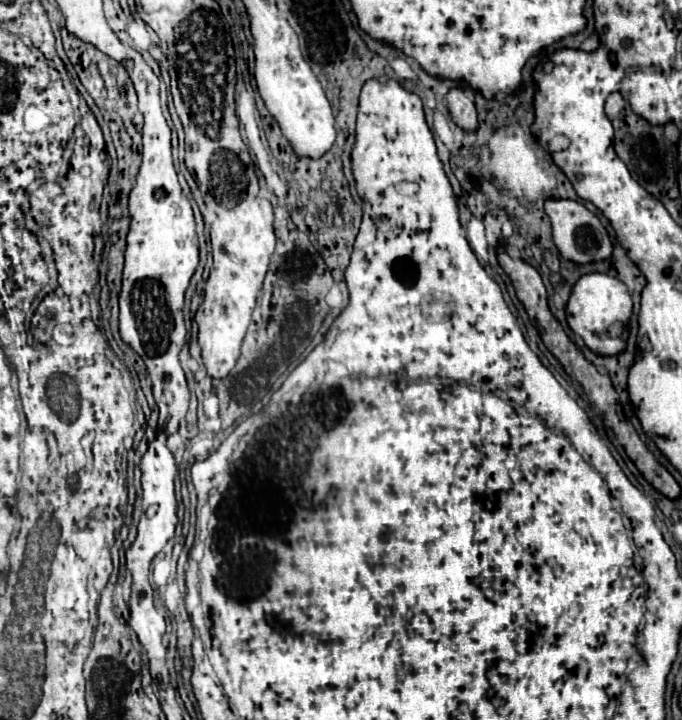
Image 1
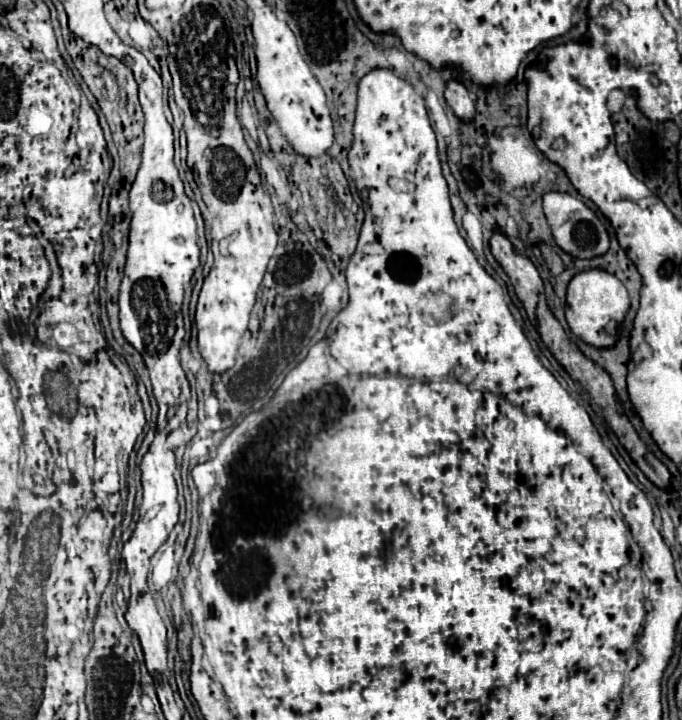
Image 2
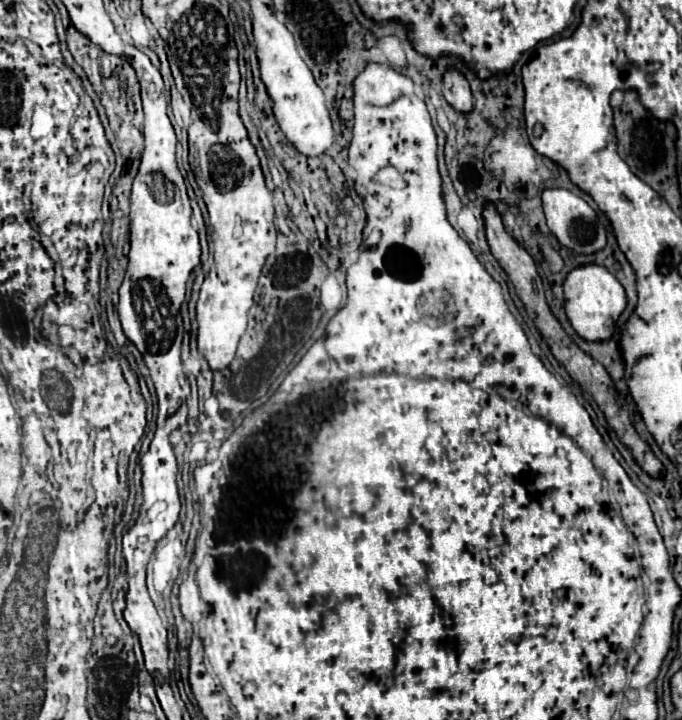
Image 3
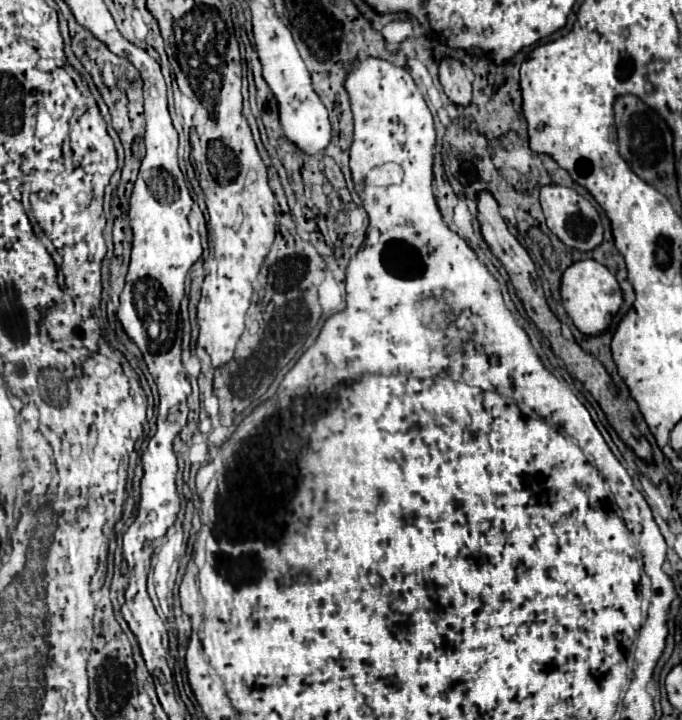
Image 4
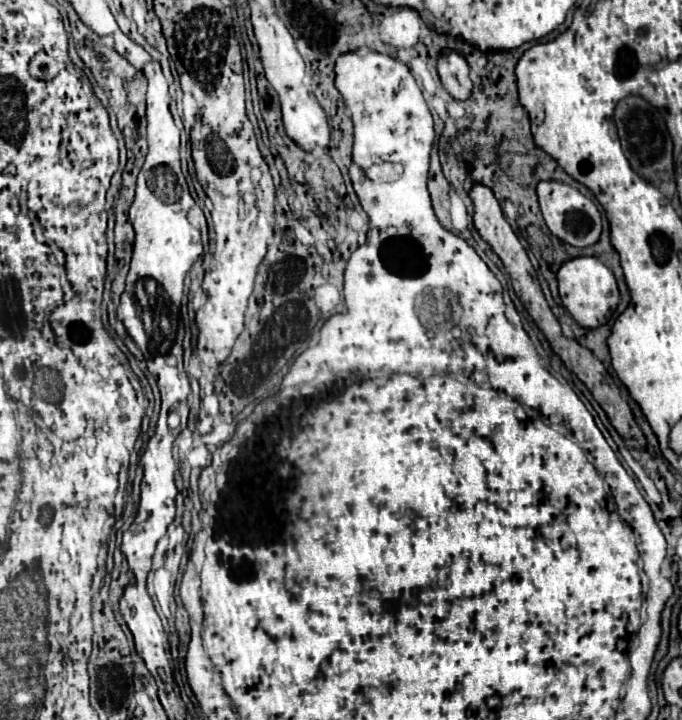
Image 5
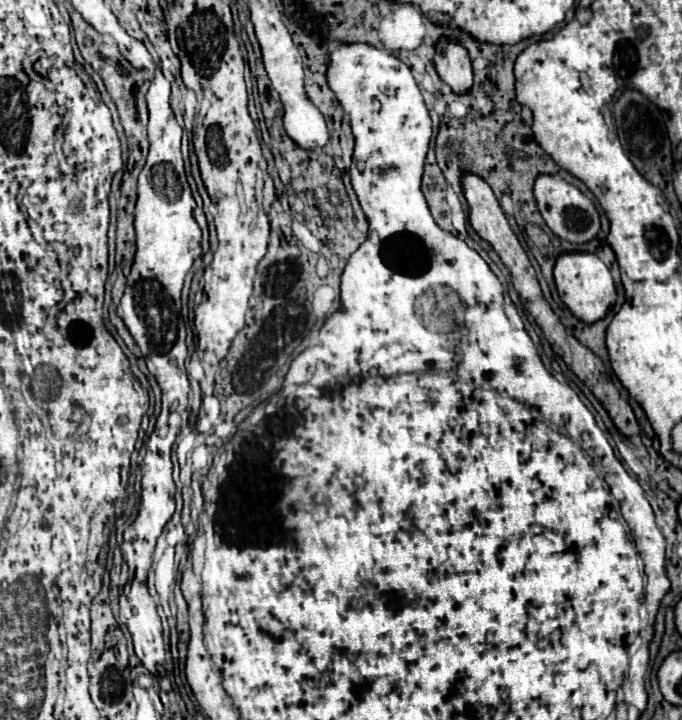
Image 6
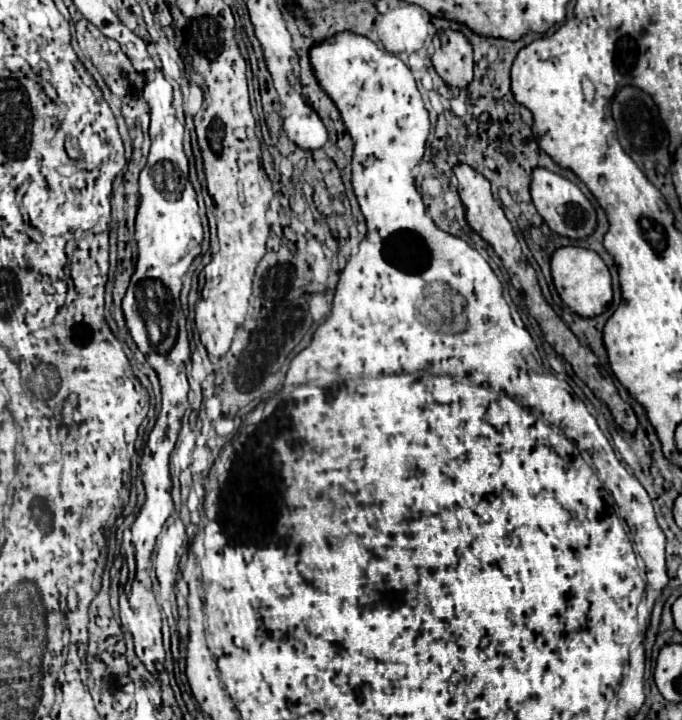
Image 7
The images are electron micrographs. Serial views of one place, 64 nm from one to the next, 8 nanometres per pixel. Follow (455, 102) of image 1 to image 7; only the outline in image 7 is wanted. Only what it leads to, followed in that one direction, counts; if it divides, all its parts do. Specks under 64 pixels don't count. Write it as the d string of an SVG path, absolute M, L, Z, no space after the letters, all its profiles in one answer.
M442 30L434 36L432 64L438 76L452 88L466 88L472 82L472 46L456 30Z

